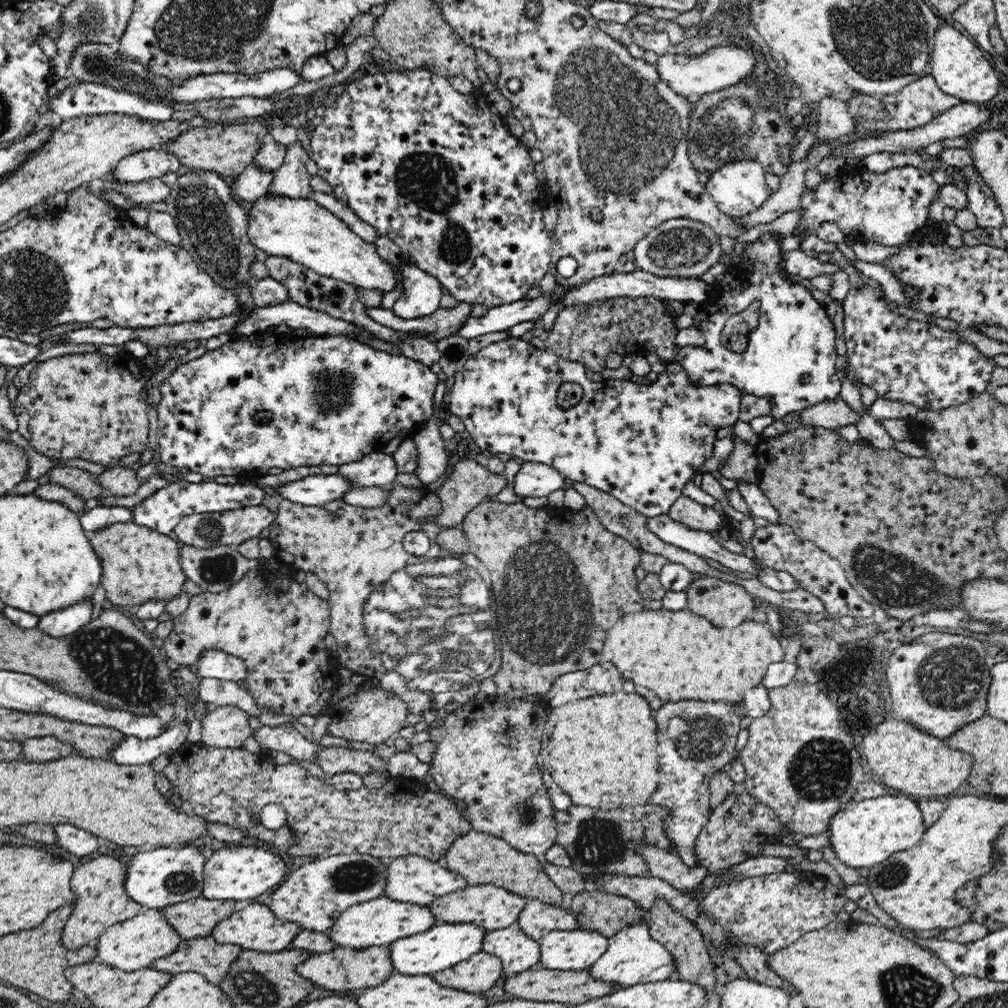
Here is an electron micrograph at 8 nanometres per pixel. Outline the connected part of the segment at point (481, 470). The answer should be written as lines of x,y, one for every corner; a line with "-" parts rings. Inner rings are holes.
462,459
454,464
452,474
445,479
442,487
436,492
441,500
443,509
437,516
437,523
441,528
450,528
462,524
464,517
482,501
498,494
507,487
507,478
502,472
492,472
488,467
475,461
475,459

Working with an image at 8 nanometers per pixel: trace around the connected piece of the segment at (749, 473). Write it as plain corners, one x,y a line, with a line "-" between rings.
734,432
728,433
728,437
733,441
734,448
722,465
724,476
728,480
757,484
759,474
755,447
740,439

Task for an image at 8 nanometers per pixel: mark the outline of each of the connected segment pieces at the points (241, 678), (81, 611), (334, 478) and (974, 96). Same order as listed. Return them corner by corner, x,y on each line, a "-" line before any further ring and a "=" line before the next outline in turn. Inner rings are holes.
220,650
204,652
202,656
199,656
198,674
203,678
230,680
248,690
246,680
249,674
247,674
245,662
=
92,601
79,602
39,618
37,628
54,638
68,637
90,622
=
338,473
307,476
282,484
282,486
273,487
273,489
280,498
313,507
321,507
326,503
341,499
344,492
351,490
348,479
=
951,25
941,26
936,31
929,68
940,90
958,97
962,103
981,105
990,102
998,94
998,87
1003,81
1002,76
994,71
993,61
983,50

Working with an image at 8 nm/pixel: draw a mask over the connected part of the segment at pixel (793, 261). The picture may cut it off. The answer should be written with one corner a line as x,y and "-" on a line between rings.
799,248
796,250
783,251
782,258
778,267
788,274
798,275
802,279
818,278
818,276
832,276
838,271
842,271
839,264
835,262
822,262
817,258
802,252

